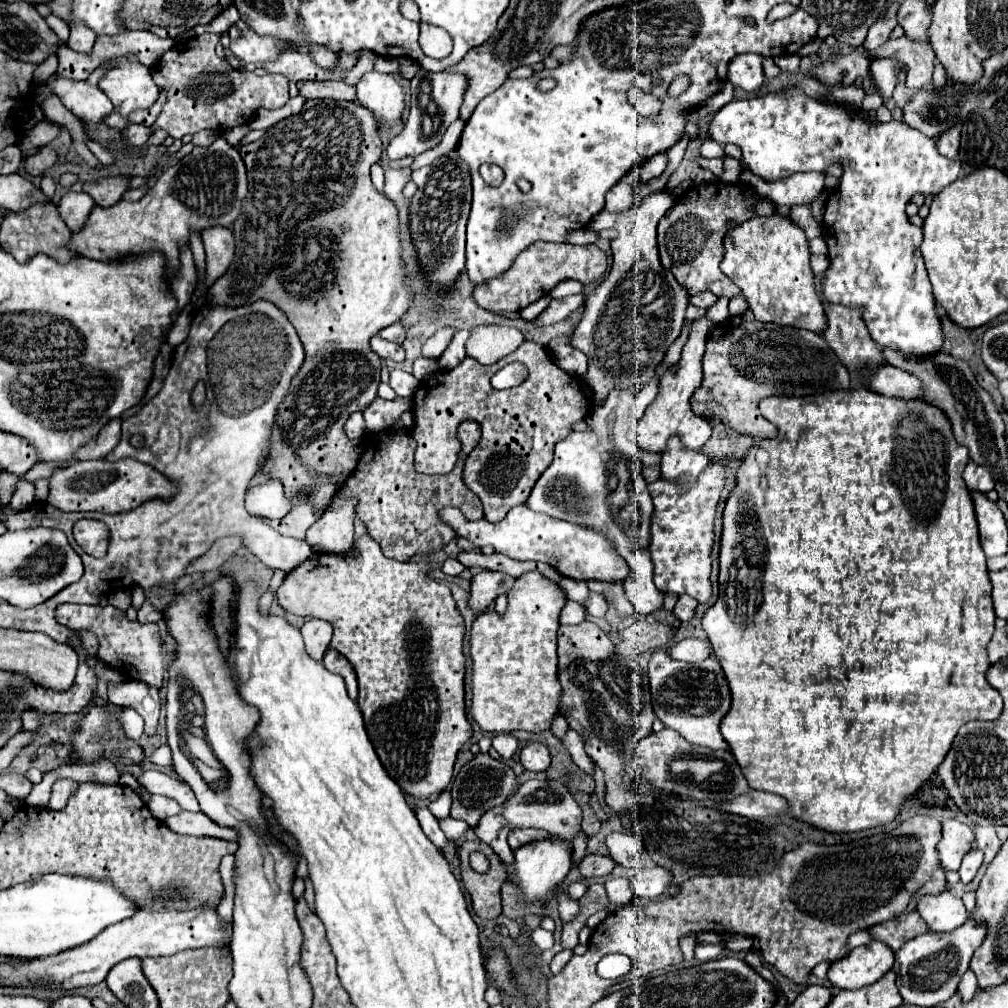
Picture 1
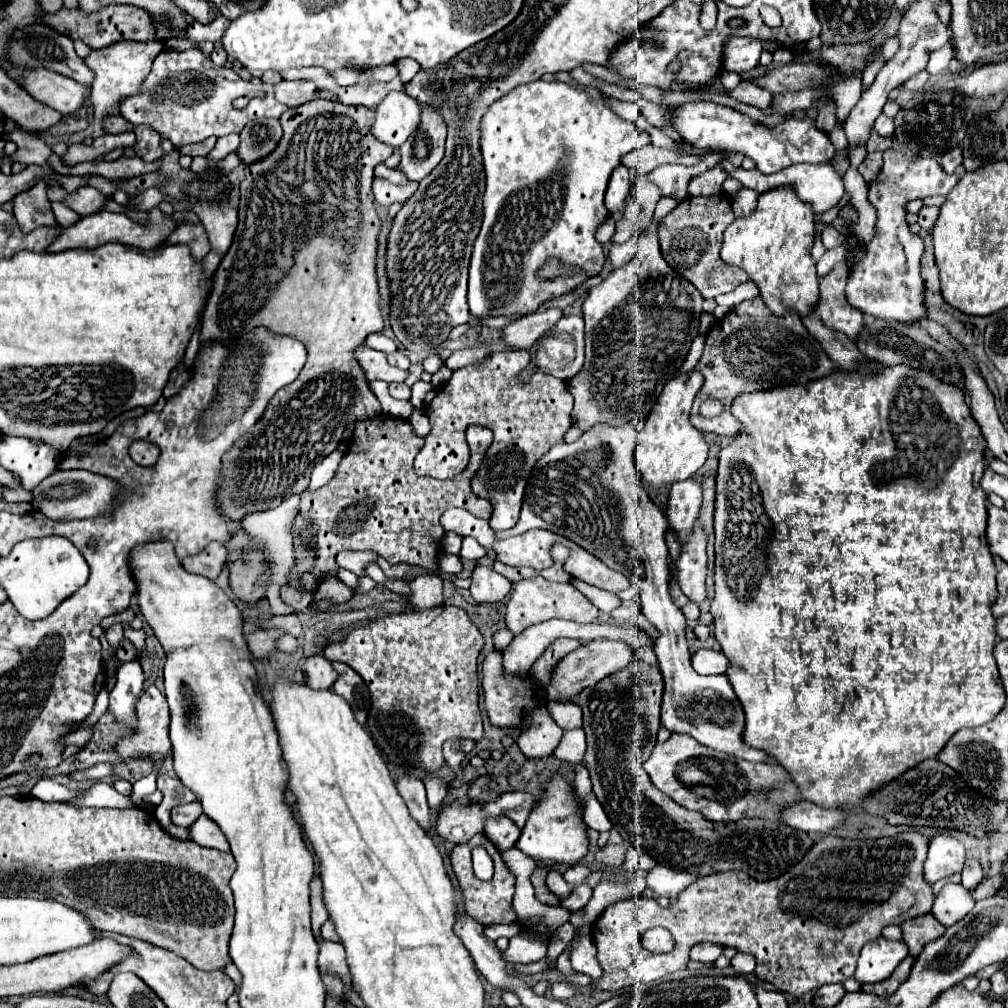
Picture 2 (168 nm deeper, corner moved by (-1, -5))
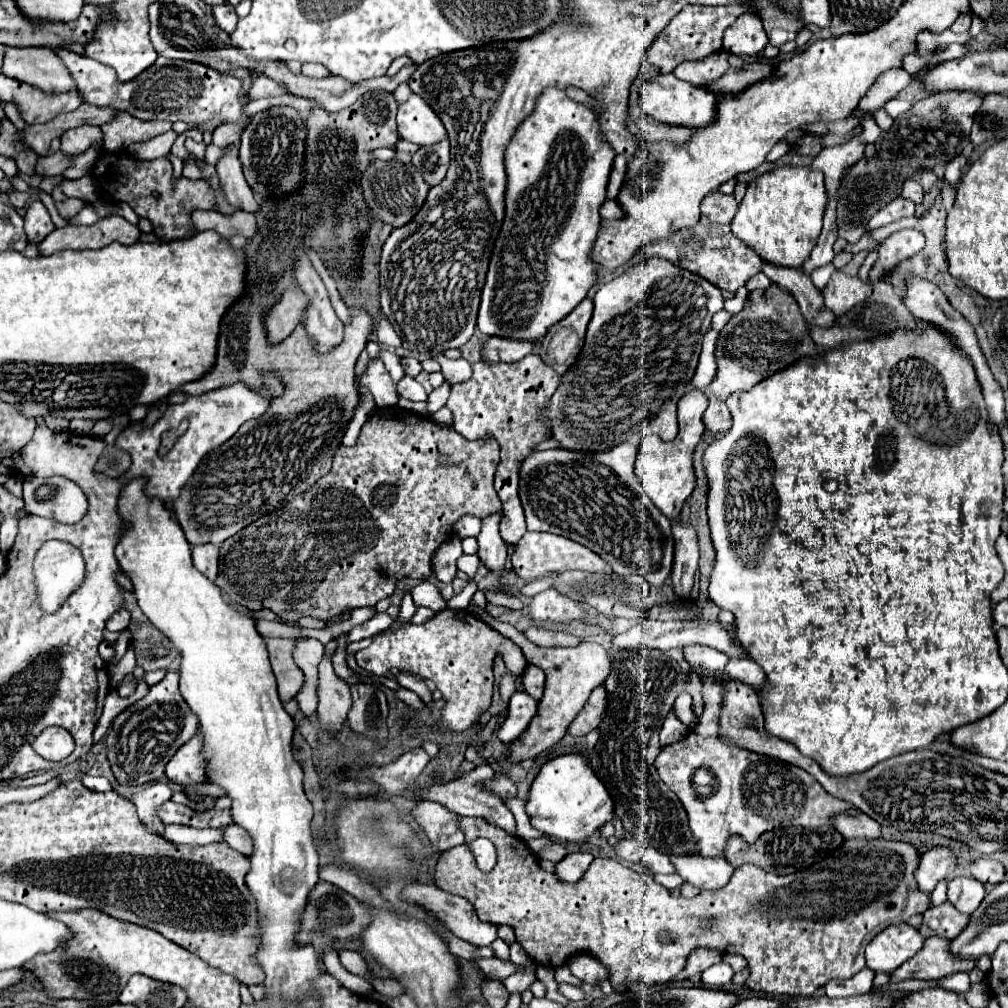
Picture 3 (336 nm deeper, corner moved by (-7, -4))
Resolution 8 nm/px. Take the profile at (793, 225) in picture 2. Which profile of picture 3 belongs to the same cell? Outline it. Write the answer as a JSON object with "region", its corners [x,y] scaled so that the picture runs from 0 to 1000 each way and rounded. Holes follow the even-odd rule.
{"region":[[[772,167],[744,181],[734,208],[726,218],[726,230],[748,248],[754,258],[796,268],[815,228],[815,212],[819,204],[819,188],[815,171],[804,167]]]}

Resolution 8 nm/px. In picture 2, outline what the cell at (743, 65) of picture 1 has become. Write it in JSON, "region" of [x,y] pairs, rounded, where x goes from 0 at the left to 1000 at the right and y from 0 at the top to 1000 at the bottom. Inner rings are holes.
{"region":[[[724,37],[724,41],[720,43],[716,66],[720,70],[740,74],[752,64],[754,53],[756,53],[756,41],[738,39],[738,37]]]}

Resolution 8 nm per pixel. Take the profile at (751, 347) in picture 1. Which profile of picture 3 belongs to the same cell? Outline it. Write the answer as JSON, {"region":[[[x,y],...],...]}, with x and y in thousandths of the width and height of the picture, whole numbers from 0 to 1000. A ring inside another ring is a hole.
{"region":[[[766,282],[760,290],[746,290],[742,296],[746,298],[746,304],[728,312],[714,327],[710,339],[710,373],[698,385],[704,401],[696,417],[708,431],[722,429],[726,425],[726,413],[720,405],[720,395],[726,389],[744,387],[758,375],[790,361],[794,355],[812,353],[812,343],[804,335],[802,321],[794,313],[794,306],[782,288]]]}

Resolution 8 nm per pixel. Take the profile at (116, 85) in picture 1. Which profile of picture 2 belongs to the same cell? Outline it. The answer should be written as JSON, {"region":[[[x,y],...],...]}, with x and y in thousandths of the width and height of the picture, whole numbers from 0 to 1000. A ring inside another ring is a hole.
{"region":[[[117,41],[117,43],[111,43],[111,45],[103,47],[103,49],[91,51],[83,59],[85,64],[95,72],[95,78],[91,82],[91,94],[89,94],[89,100],[95,108],[93,118],[101,120],[105,114],[109,114],[109,110],[123,96],[139,92],[141,80],[147,76],[151,61],[161,49],[163,49],[161,41]]]}

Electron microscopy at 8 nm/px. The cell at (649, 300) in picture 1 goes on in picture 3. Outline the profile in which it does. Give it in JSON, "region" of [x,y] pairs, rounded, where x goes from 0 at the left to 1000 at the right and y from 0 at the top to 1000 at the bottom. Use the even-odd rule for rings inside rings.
{"region":[[[653,254],[625,264],[619,272],[595,284],[589,292],[589,312],[577,351],[558,373],[544,401],[542,413],[548,417],[548,435],[560,444],[585,448],[607,444],[631,431],[653,431],[657,437],[671,435],[671,401],[687,385],[696,335],[704,327],[706,313],[716,308],[716,302],[716,290],[708,282]]]}

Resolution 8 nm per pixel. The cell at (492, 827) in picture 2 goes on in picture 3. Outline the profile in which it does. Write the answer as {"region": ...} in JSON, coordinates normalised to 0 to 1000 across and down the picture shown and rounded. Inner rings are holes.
{"region":[[[476,758],[468,764],[468,766],[458,768],[450,775],[442,778],[427,778],[427,780],[419,780],[417,782],[417,790],[425,792],[425,794],[435,794],[437,798],[440,798],[442,802],[448,802],[448,806],[454,806],[456,810],[470,810],[470,812],[480,812],[484,817],[490,817],[494,821],[498,821],[500,825],[514,829],[512,827],[512,813],[510,808],[498,798],[498,792],[494,792],[491,787],[484,785],[478,779],[482,772],[488,772],[488,762],[484,758]]]}

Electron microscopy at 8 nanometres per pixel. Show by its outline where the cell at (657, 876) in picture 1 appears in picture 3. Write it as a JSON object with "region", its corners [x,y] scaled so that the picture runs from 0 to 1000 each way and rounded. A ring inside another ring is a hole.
{"region":[[[677,849],[667,851],[669,867],[673,867],[679,877],[687,877],[694,883],[710,883],[716,881],[726,865],[728,859],[722,857],[716,849],[698,851],[698,849]]]}

